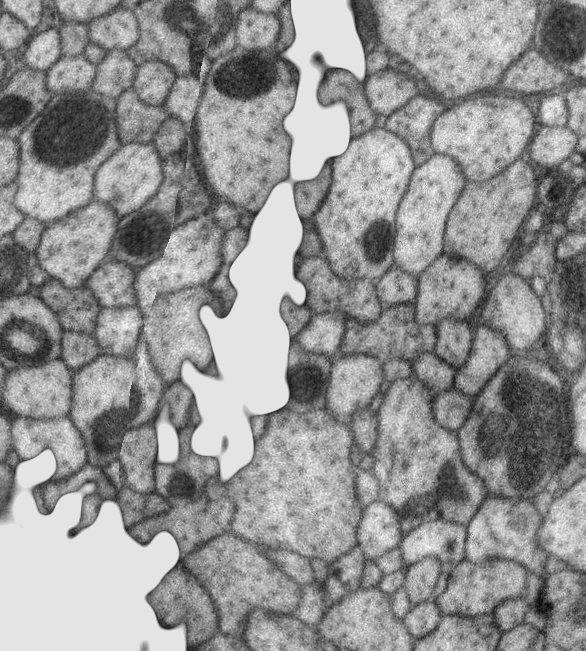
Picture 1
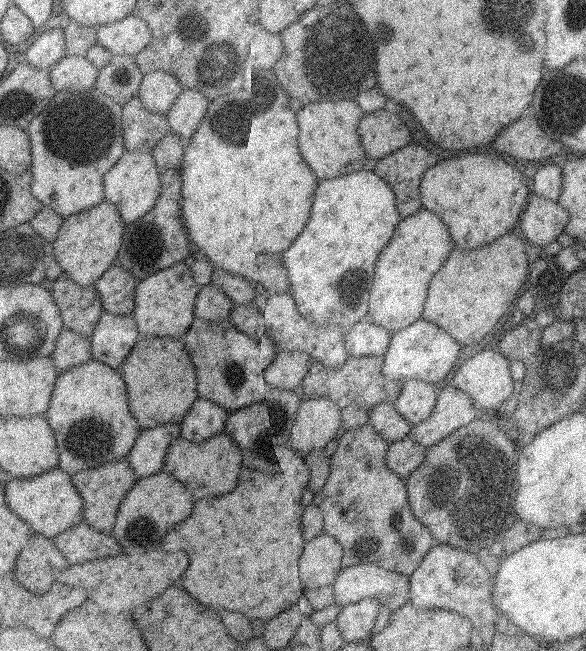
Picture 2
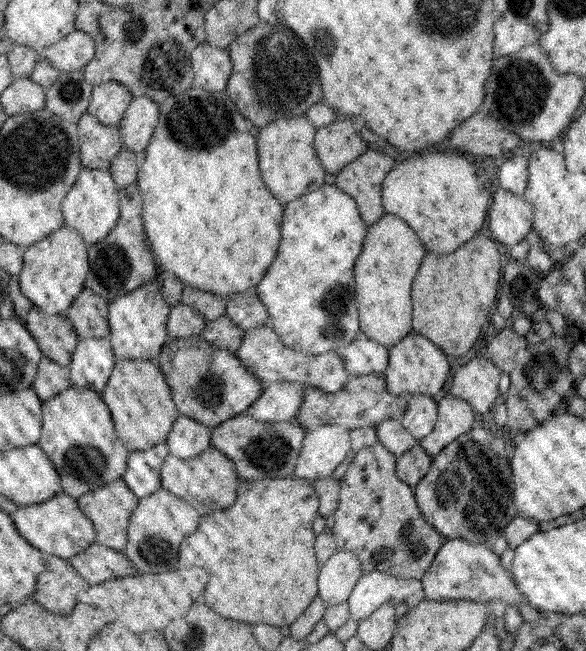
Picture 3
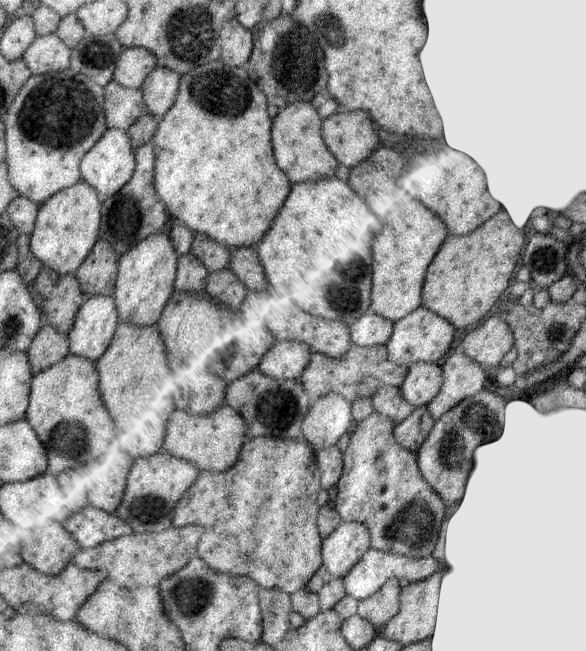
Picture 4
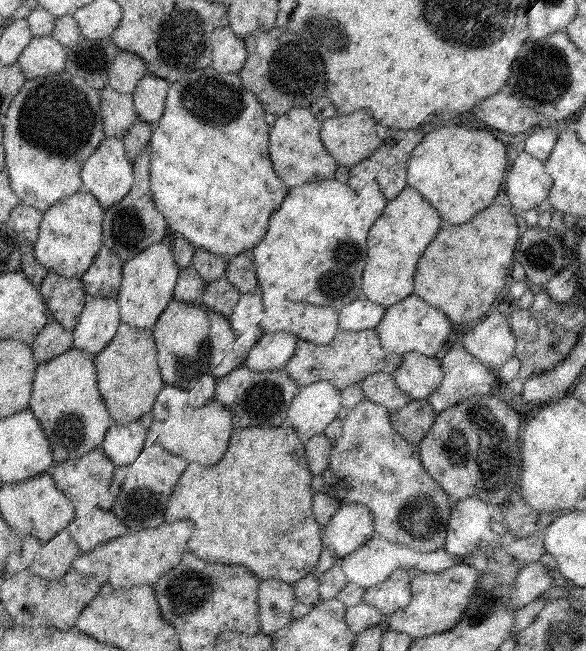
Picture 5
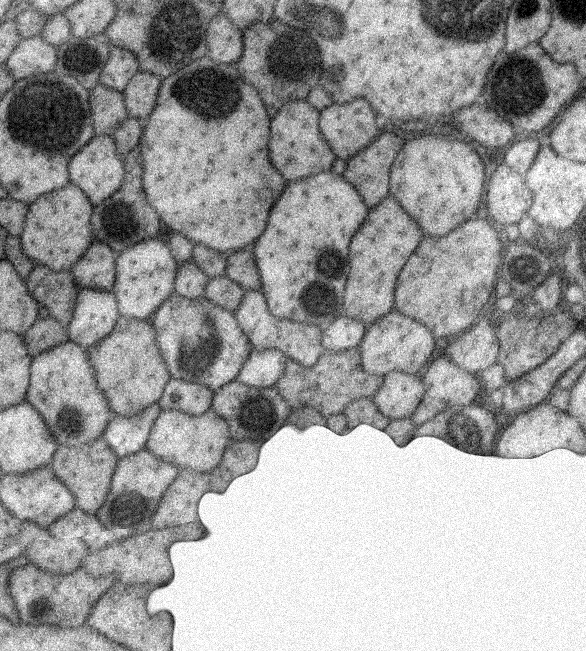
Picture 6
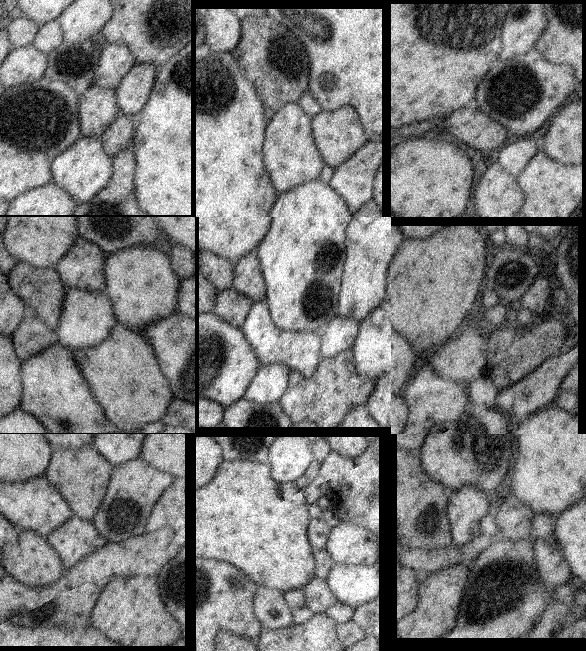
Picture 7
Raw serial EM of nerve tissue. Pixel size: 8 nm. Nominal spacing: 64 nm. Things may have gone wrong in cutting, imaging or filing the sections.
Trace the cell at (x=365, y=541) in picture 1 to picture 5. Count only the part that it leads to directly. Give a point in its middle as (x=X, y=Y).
(x=352, y=525)

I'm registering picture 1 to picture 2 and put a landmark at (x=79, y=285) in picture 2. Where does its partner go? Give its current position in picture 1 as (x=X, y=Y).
(x=68, y=287)

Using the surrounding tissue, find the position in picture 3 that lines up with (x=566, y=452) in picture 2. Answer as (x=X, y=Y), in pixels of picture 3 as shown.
(x=559, y=448)

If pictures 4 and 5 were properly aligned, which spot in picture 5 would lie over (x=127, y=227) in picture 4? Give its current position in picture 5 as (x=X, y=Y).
(x=130, y=238)

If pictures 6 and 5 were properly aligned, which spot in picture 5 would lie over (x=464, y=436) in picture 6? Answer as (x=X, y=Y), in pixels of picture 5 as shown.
(x=485, y=426)

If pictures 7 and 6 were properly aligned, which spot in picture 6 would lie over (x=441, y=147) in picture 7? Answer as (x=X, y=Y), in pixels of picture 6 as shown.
(x=449, y=144)

